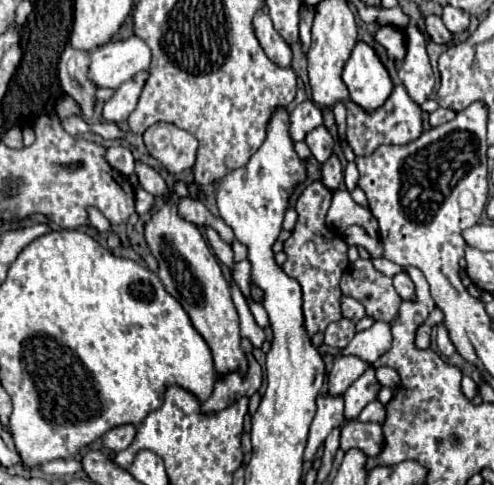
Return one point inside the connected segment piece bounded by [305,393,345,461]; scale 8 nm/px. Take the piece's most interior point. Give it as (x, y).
(329, 414)

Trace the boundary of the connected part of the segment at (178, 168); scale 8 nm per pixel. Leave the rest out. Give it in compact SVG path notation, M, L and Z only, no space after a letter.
M155 123L143 133L143 139L149 153L173 175L195 165L199 141L191 133L177 129L171 123Z

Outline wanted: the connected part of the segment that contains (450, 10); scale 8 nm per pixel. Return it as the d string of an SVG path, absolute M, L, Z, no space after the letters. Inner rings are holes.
M445 5L443 7L443 15L441 15L445 27L451 31L451 33L463 33L467 31L469 27L469 15L463 13L463 9L455 9L451 5Z

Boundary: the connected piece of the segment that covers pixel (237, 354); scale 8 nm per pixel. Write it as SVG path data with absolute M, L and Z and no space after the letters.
M165 201L165 205L145 223L145 241L153 257L159 261L157 275L161 283L181 303L193 327L207 341L215 359L217 373L223 375L233 369L245 371L247 361L239 345L239 317L233 307L229 285L221 273L219 261L207 245L201 229L179 215L177 201Z

